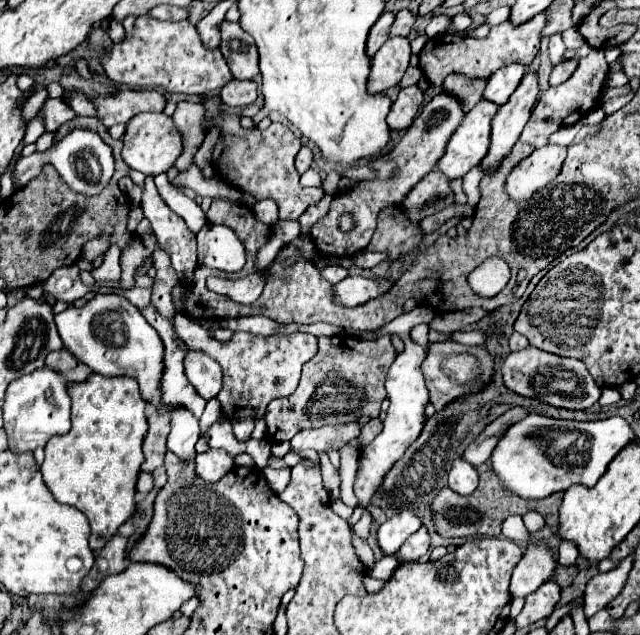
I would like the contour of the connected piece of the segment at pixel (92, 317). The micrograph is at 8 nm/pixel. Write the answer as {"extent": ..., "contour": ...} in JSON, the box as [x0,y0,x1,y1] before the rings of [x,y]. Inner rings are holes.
{"extent":[55,294,163,404],"contour":[[[97,294],[93,296],[85,306],[69,306],[65,312],[55,316],[55,324],[59,328],[59,336],[63,340],[63,346],[83,364],[87,364],[93,372],[101,376],[133,376],[139,380],[141,394],[147,402],[159,404],[159,370],[163,368],[163,344],[159,342],[159,334],[147,324],[143,314],[137,306],[133,306],[127,298],[117,294]],[[105,312],[115,312],[123,320],[125,330],[125,342],[123,346],[113,346],[109,342],[103,342],[95,334],[95,326],[103,324]]]}

